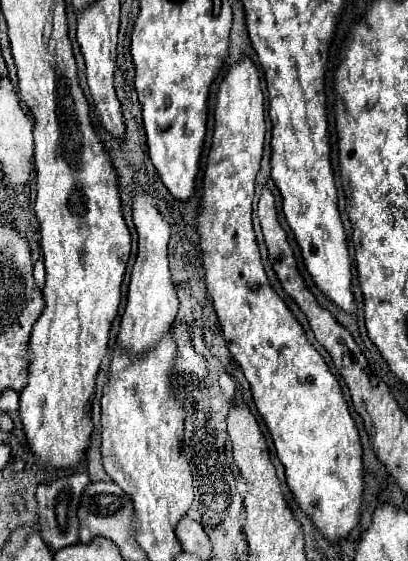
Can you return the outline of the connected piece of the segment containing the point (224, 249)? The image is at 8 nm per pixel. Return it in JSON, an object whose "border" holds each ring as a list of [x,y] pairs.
{"border":[[[241,58],[235,66],[227,70],[217,90],[215,134],[203,176],[203,200],[201,200],[203,210],[197,216],[197,230],[201,234],[205,284],[209,296],[213,298],[213,308],[219,316],[219,322],[223,326],[223,336],[227,340],[229,352],[239,362],[251,386],[253,402],[271,432],[271,438],[277,448],[277,456],[285,466],[287,486],[297,506],[331,544],[333,542],[339,544],[343,538],[349,538],[349,534],[357,528],[361,518],[361,502],[365,488],[363,450],[359,442],[359,432],[347,410],[347,402],[341,394],[339,382],[329,372],[321,354],[309,344],[301,324],[295,320],[287,304],[271,288],[261,264],[261,254],[251,224],[251,210],[253,210],[251,206],[255,196],[255,178],[263,156],[263,142],[265,142],[265,108],[263,108],[259,72],[249,58]]]}

